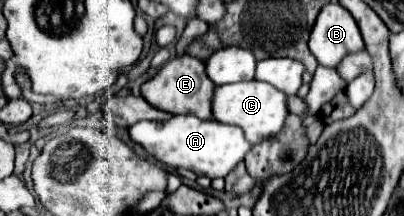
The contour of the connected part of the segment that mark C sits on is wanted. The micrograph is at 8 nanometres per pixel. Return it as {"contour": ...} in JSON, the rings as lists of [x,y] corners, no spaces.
{"contour":[[[257,79],[231,83],[231,85],[219,85],[213,91],[211,113],[213,113],[215,121],[241,127],[245,133],[245,139],[251,145],[257,145],[263,139],[267,139],[283,129],[283,123],[287,117],[287,97],[281,91],[277,91],[275,87],[271,87],[263,81],[257,81]]]}

